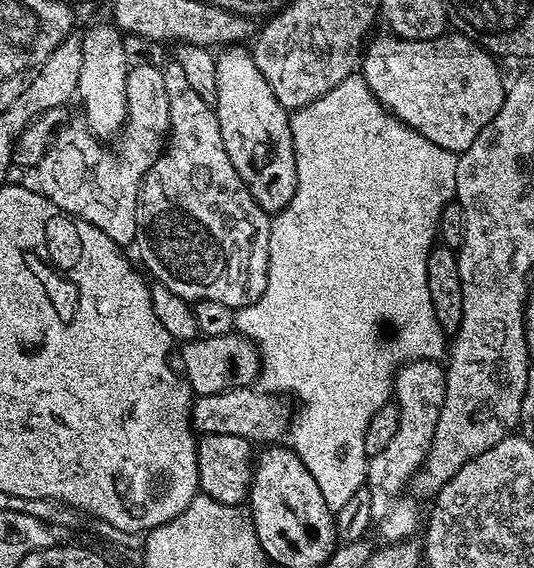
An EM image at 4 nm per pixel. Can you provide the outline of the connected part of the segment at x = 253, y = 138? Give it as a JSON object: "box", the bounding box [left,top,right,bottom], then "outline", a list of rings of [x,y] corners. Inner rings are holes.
{"box":[215,43,297,215],"outline":[[[233,43],[222,48],[216,54],[215,83],[217,84],[217,133],[221,136],[221,145],[229,156],[228,164],[235,170],[246,191],[263,207],[263,211],[276,215],[286,209],[295,195],[297,186],[297,168],[295,167],[295,151],[289,119],[290,110],[284,109],[275,99],[275,91],[271,91],[271,83],[263,79],[259,67],[255,67],[252,52],[244,44]]]}

